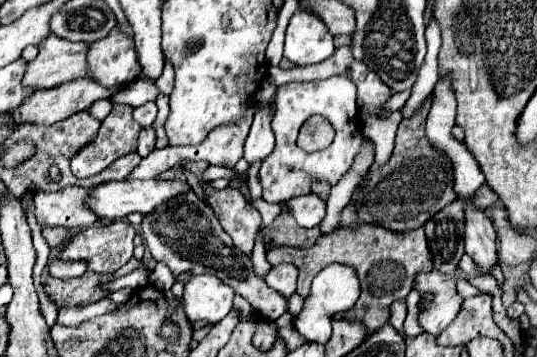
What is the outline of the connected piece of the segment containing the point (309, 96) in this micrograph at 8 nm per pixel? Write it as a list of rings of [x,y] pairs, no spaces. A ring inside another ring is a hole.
[[[331,76],[325,80],[313,80],[313,82],[291,82],[291,84],[279,86],[277,106],[273,116],[273,132],[275,132],[277,144],[275,144],[275,150],[263,160],[259,170],[263,200],[283,204],[291,198],[309,194],[313,180],[327,180],[331,186],[339,182],[339,178],[351,168],[353,158],[365,140],[361,130],[357,128],[359,110],[355,100],[357,100],[357,88],[345,76]],[[311,114],[323,114],[333,124],[335,142],[321,152],[309,154],[299,150],[295,140],[301,124]]]

